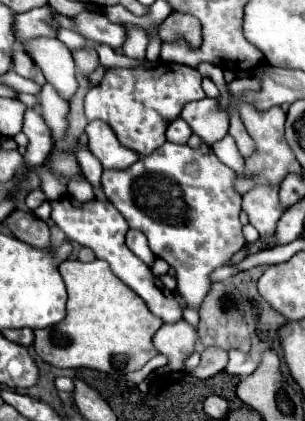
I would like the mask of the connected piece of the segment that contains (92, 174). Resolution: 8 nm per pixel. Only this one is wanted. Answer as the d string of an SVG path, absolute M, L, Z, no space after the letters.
M76 144L76 158L80 162L80 168L86 176L86 180L92 184L92 188L100 188L100 176L102 176L102 166L100 162L86 150L86 146Z

